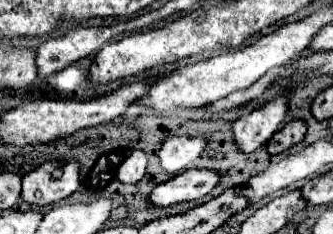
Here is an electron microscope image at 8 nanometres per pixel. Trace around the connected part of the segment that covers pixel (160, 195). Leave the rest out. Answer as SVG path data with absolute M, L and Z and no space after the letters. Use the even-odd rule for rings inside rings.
M191 169L157 185L149 195L149 203L155 207L171 207L177 203L195 201L203 195L209 195L217 183L217 173L205 169Z

